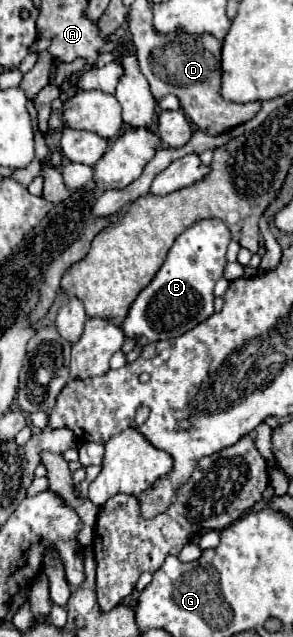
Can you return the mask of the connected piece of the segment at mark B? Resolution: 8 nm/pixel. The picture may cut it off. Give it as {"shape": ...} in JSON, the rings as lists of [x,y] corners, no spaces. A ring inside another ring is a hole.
{"shape":[[[216,219],[198,221],[188,231],[184,231],[174,241],[152,283],[132,303],[132,309],[126,317],[128,323],[124,323],[126,337],[162,341],[178,337],[206,321],[214,313],[214,283],[216,277],[222,277],[230,239],[228,227]]]}

